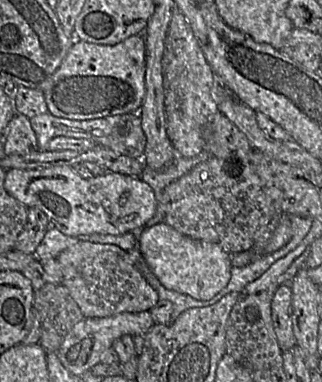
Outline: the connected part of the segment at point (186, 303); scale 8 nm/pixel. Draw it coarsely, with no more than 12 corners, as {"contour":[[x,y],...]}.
{"contour":[[136,256],[136,266],[160,299],[173,303],[171,320],[192,307],[214,304],[167,289]]}

